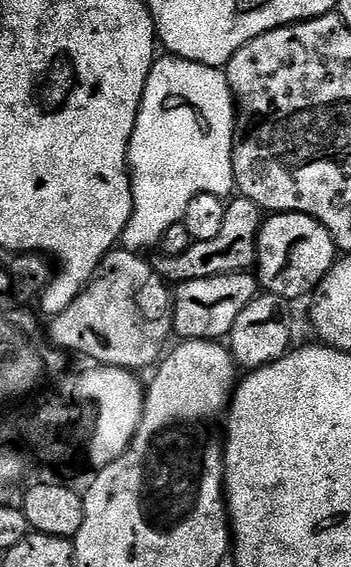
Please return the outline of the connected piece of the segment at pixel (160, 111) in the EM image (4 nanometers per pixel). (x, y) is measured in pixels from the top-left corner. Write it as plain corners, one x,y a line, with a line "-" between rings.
175,58
157,59
156,65
150,70
150,78
146,82
146,90
142,98
138,122
136,123
136,129
128,147
128,166
132,177
132,214
126,230
120,236
120,244
123,248
128,252
139,252
141,254
147,253
147,248
155,249
162,237
166,234
166,230
170,230
170,226
183,221
184,215
186,214
186,206
190,206
190,202
198,194
205,192
206,194
214,194
221,198
231,197
233,195
231,192
234,192
236,188
236,170
232,161
232,152
237,139
238,109
234,103
230,86
228,85
227,71
219,68
211,68
210,66
202,66
198,62
190,62
189,60
178,60

